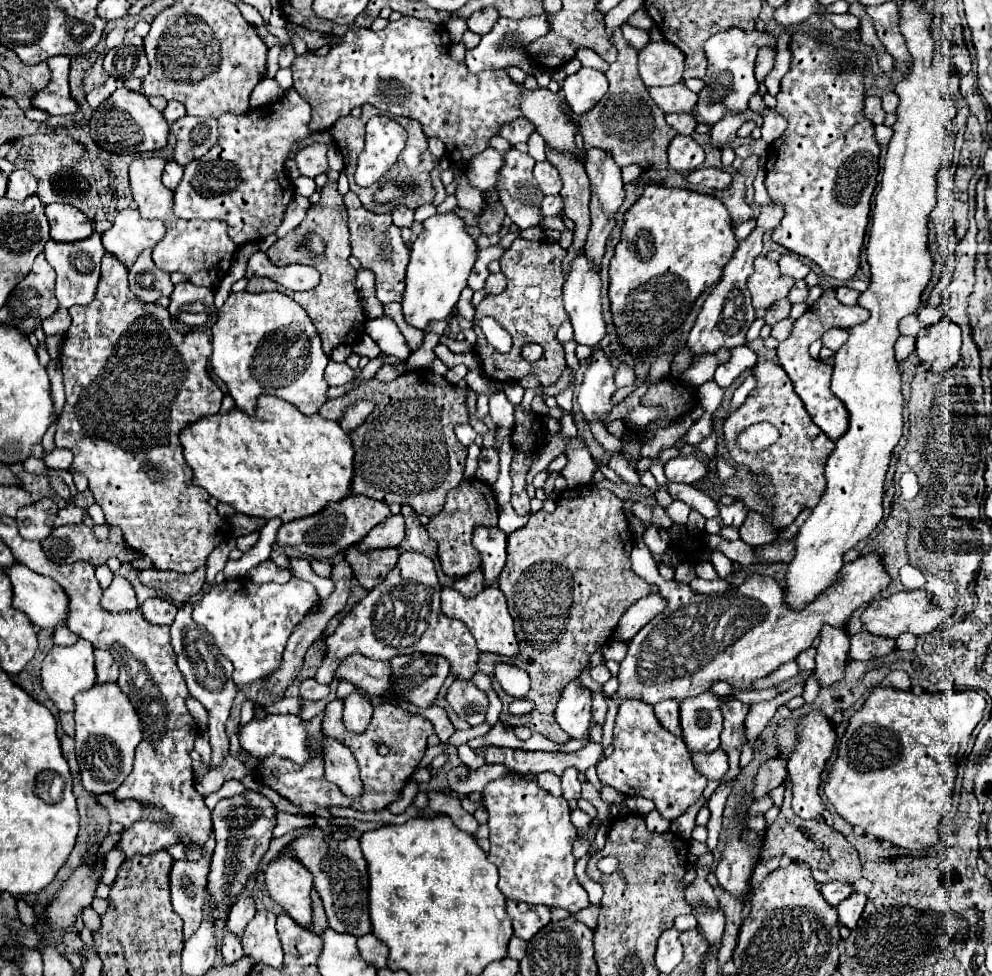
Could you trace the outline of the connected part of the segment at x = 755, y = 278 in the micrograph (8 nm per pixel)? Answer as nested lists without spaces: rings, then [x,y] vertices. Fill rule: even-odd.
[[[762,255],[754,259],[754,273],[748,279],[748,289],[752,293],[754,309],[766,309],[778,299],[784,299],[792,289],[792,285],[794,279],[782,275],[778,263]]]

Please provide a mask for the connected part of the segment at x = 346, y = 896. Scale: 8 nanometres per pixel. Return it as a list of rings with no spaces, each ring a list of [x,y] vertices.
[[[310,831],[290,843],[292,853],[308,867],[314,875],[314,887],[322,897],[328,925],[340,933],[352,933],[356,937],[370,933],[368,919],[368,871],[366,861],[360,851],[358,839],[334,841],[330,835],[322,831]]]

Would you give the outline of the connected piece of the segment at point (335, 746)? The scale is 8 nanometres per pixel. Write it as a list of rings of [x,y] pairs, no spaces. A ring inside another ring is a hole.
[[[324,737],[324,765],[326,765],[326,779],[334,785],[338,785],[338,789],[350,797],[350,799],[358,799],[362,795],[362,781],[358,775],[358,765],[356,759],[352,757],[350,749],[346,745],[342,745],[336,739],[328,739]]]

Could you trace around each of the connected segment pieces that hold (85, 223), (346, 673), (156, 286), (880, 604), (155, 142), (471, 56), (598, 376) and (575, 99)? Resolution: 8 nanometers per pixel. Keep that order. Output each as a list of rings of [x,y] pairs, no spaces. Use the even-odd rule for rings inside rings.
[[[52,203],[46,205],[46,217],[50,221],[50,237],[58,243],[82,241],[94,233],[94,221],[90,221],[76,207]]]
[[[354,653],[340,665],[336,677],[354,683],[370,695],[384,695],[390,683],[390,663]]]
[[[150,249],[142,251],[130,267],[130,289],[144,303],[154,303],[160,297],[168,297],[174,287],[170,283],[170,275],[156,269],[150,253]]]
[[[900,591],[900,593],[892,593],[886,599],[872,601],[864,609],[864,613],[860,615],[860,621],[862,621],[862,625],[864,625],[864,629],[868,633],[880,635],[880,637],[892,637],[894,639],[900,633],[912,633],[912,635],[930,633],[948,615],[950,615],[950,609],[940,609],[940,607],[932,605],[932,601],[928,599],[926,591]]]
[[[126,87],[116,89],[94,111],[94,115],[90,119],[92,139],[98,145],[102,145],[102,149],[116,151],[116,155],[140,155],[140,153],[152,153],[156,149],[164,149],[168,145],[168,135],[170,135],[170,131],[166,131],[166,129],[170,129],[170,127],[168,127],[164,115],[148,103],[146,95],[134,93]]]
[[[540,15],[540,17],[524,17],[524,19],[520,19],[520,21],[510,21],[510,19],[500,17],[500,19],[496,21],[494,29],[492,29],[488,35],[484,35],[482,41],[480,41],[474,49],[466,51],[466,67],[468,67],[468,71],[472,71],[472,73],[480,73],[480,71],[504,69],[506,65],[514,65],[514,63],[518,63],[518,61],[526,61],[526,65],[530,65],[530,59],[528,59],[528,55],[522,53],[522,49],[524,49],[530,41],[534,41],[536,37],[546,35],[548,29],[550,29],[550,27],[548,27],[544,15]]]
[[[596,349],[578,393],[578,403],[586,421],[604,423],[608,419],[612,411],[614,391],[614,369],[610,365],[610,359],[602,353],[602,349]]]
[[[582,67],[578,73],[564,79],[564,97],[576,115],[594,107],[608,91],[608,79],[600,69]]]

